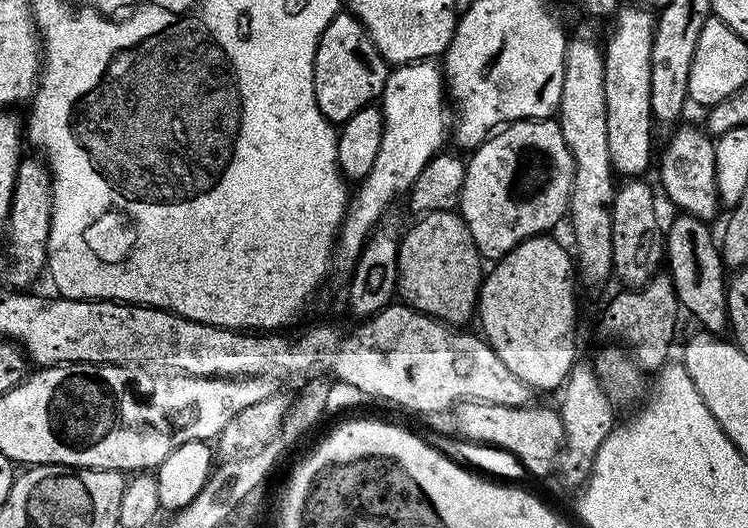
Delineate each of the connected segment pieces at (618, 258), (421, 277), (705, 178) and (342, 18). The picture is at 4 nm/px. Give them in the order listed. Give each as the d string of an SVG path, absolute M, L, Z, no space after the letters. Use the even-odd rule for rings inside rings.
M632 178L621 183L616 189L616 197L612 199L612 245L614 254L612 255L612 271L615 279L621 280L625 289L631 290L640 288L646 282L650 282L661 271L665 263L665 229L660 228L660 216L656 213L656 196L652 193L652 188L640 178Z
M459 211L426 212L412 229L403 233L398 254L398 270L396 271L396 287L398 296L403 303L423 312L434 320L439 320L449 326L464 326L468 319L475 317L478 312L480 285L482 283L482 257L474 246L474 238L470 238L470 230L461 218Z
M677 127L664 153L659 153L660 184L664 192L677 204L681 213L697 216L705 222L712 222L716 211L721 211L722 205L718 186L716 185L716 167L714 166L714 150L716 145L713 137L703 127L680 128Z
M347 10L337 12L336 17L322 30L322 38L316 47L314 58L314 82L318 110L333 126L345 124L358 110L369 107L384 93L390 65L374 46L370 34L362 22Z

